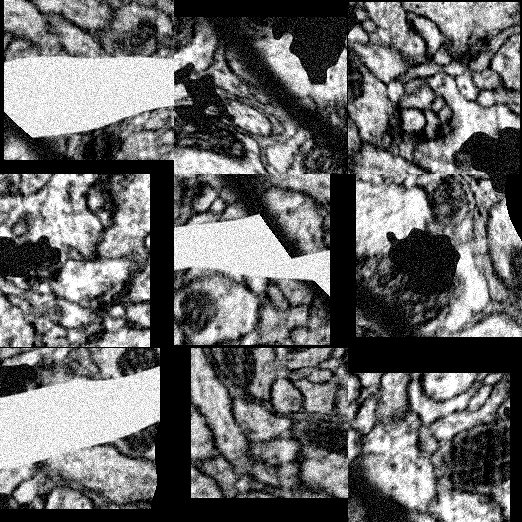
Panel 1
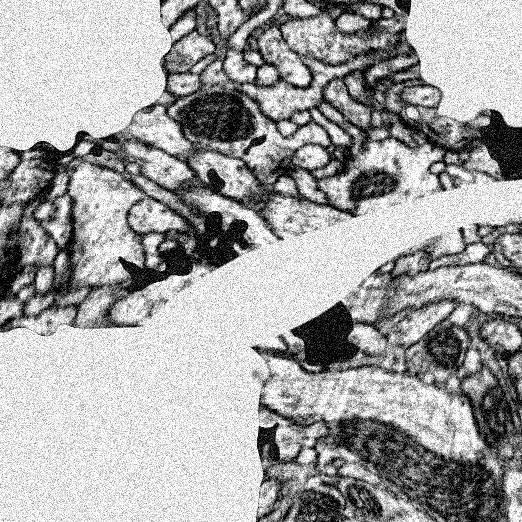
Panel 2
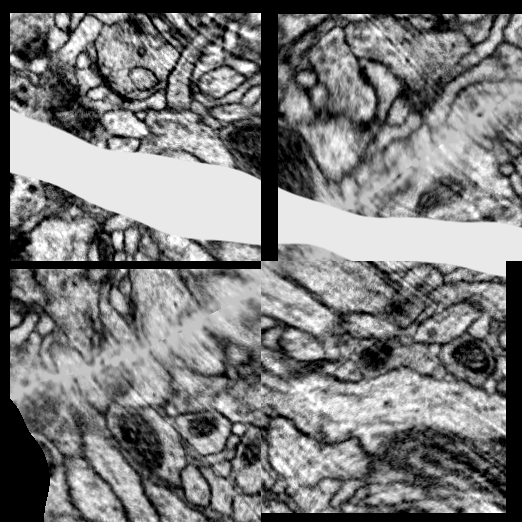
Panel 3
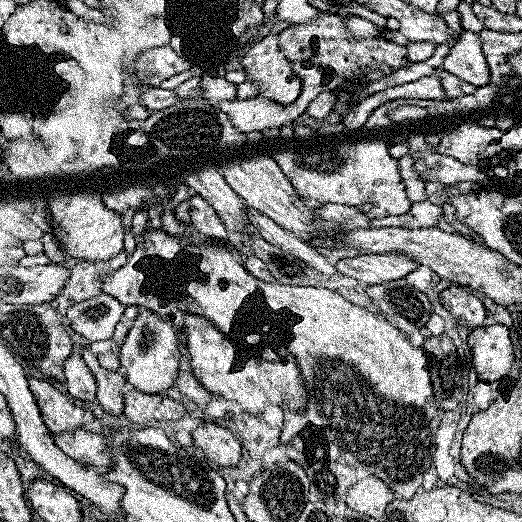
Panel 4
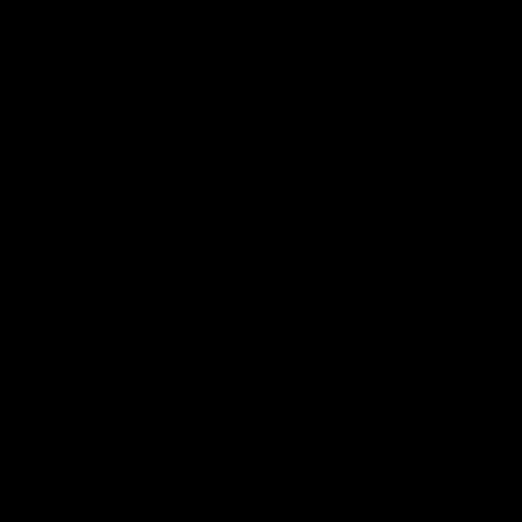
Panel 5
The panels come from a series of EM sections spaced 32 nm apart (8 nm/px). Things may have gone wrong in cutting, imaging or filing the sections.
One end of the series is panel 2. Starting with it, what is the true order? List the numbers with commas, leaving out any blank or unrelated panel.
2, 4, 3, 1

